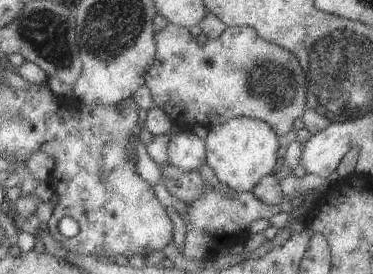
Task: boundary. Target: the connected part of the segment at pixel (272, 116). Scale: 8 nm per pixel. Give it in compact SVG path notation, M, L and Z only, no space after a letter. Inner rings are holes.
M168 22L153 38L157 53L146 73L145 85L152 92L155 105L173 119L177 129L191 129L197 123L209 129L228 119L244 116L268 123L280 137L293 129L294 121L302 117L306 109L307 81L300 62L287 49L262 39L253 27L227 26L220 37L199 45L188 28Z

